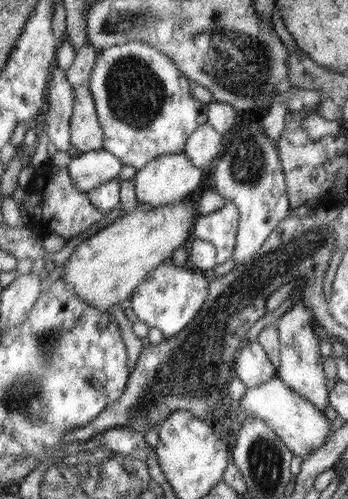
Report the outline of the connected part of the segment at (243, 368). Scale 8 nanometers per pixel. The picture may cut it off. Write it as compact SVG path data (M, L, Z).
M257 341L248 343L235 359L235 374L248 388L257 387L277 377L273 362Z

